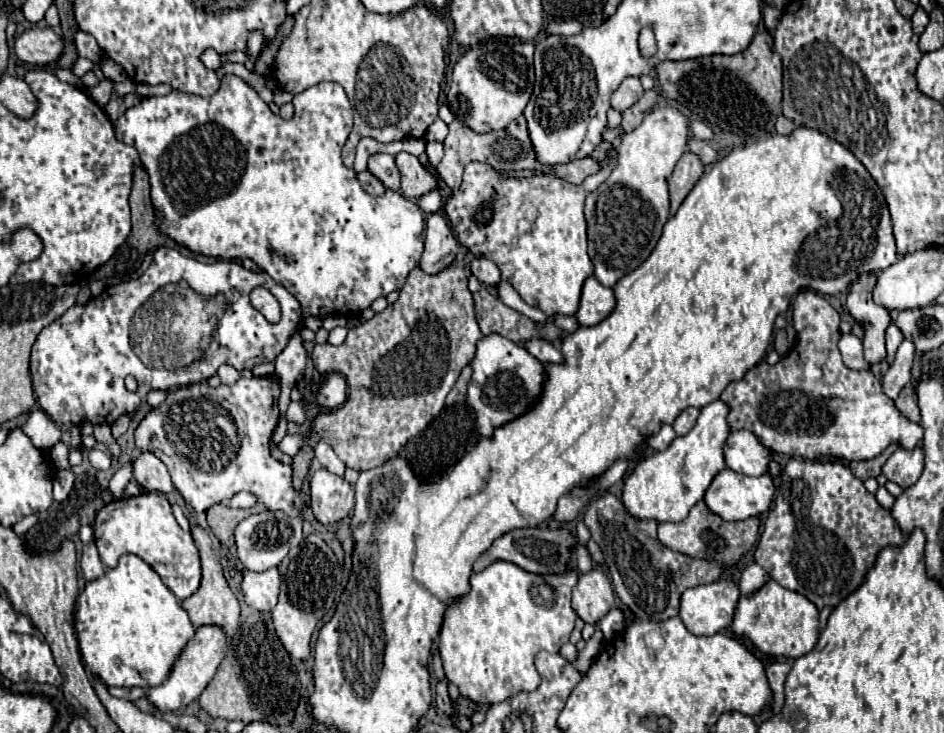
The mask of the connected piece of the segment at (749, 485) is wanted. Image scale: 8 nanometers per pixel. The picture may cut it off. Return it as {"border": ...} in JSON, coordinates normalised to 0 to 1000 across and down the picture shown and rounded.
{"border":[[[766,640],[757,648],[755,659],[751,662],[751,667],[747,673],[747,686],[757,703],[766,705],[768,711],[783,711],[783,708],[791,708],[791,705],[810,700],[817,692],[819,675],[821,675],[821,662],[815,648],[791,651],[791,648],[774,643],[774,640]]]}

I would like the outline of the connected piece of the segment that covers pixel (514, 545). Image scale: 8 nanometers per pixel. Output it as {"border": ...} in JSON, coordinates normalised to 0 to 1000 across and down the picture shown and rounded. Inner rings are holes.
{"border":[[[558,719],[558,722],[546,722],[535,727],[533,733],[529,733],[505,765],[503,765],[503,782],[512,779],[514,774],[518,774],[520,768],[533,763],[533,765],[541,765],[550,774],[554,774],[556,779],[563,782],[592,782],[599,779],[605,768],[603,760],[603,749],[609,746],[609,733],[605,733],[603,724],[599,722],[573,722],[573,719]]]}

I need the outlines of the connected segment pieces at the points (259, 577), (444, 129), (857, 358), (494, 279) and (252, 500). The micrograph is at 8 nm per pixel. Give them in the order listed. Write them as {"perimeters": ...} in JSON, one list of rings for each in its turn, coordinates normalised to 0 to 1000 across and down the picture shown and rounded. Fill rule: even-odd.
{"perimeters":[[[[289,774],[279,782],[262,779],[255,795],[260,823],[272,834],[287,834],[293,825],[296,812],[296,779]]],[[[461,165],[461,168],[454,171],[454,176],[452,176],[452,181],[450,181],[450,192],[471,192],[474,181],[476,181],[474,168]]],[[[904,454],[891,460],[891,465],[889,465],[889,479],[891,479],[893,495],[895,495],[899,503],[918,503],[918,495],[916,495],[916,490],[914,490],[912,462],[906,460]]],[[[503,351],[499,356],[499,372],[512,386],[512,389],[518,389],[518,392],[524,392],[529,383],[531,383],[531,372],[529,372],[529,364],[514,353],[514,351]]],[[[262,670],[251,673],[251,675],[247,675],[247,678],[243,681],[243,689],[245,689],[245,692],[253,692],[253,694],[268,692],[270,686],[272,686],[272,678],[270,678],[268,673],[262,673]]]]}

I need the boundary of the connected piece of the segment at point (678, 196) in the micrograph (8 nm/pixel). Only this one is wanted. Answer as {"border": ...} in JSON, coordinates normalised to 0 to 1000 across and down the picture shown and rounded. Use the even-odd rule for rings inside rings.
{"border":[[[724,209],[724,214],[719,217],[713,239],[709,241],[709,266],[711,266],[711,293],[717,291],[719,280],[724,277],[724,271],[730,266],[730,261],[734,258],[734,252],[740,247],[740,241],[745,239],[745,222],[740,220],[738,211],[734,209]]]}

